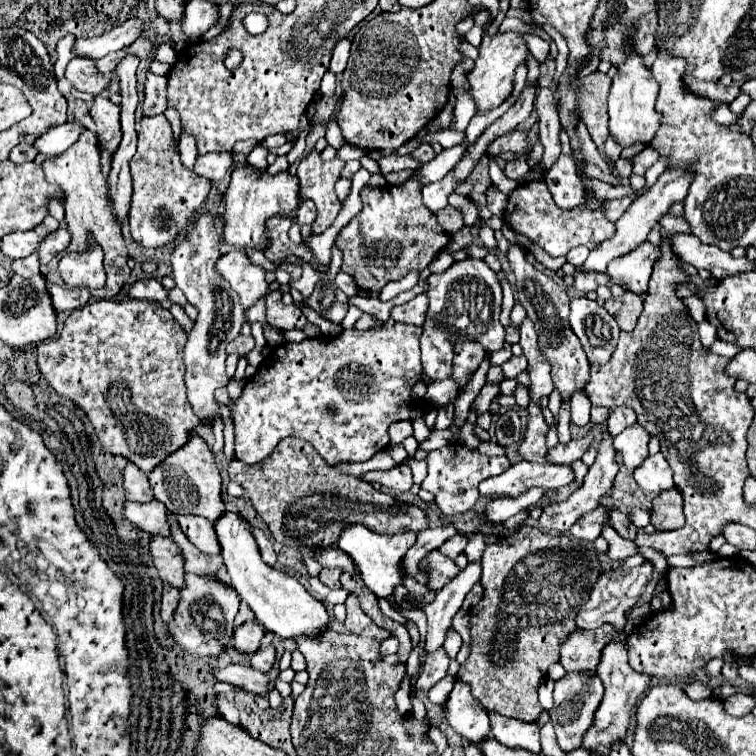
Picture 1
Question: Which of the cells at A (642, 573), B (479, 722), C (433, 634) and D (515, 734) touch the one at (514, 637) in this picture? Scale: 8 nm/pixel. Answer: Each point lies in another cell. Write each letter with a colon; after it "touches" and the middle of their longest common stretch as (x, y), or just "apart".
A: touches (576, 615)
B: touches (472, 693)
C: touches (481, 570)
D: touches (511, 717)

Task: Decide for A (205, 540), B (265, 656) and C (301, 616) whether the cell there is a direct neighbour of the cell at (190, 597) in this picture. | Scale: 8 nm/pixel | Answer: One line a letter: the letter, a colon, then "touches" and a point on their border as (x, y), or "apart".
A: apart
B: apart
C: touches (236, 592)

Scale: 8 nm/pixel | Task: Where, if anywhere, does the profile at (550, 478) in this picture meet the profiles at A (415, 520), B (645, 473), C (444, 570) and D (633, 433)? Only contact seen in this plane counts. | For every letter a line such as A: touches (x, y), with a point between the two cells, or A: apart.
A: apart
B: apart
C: apart
D: apart

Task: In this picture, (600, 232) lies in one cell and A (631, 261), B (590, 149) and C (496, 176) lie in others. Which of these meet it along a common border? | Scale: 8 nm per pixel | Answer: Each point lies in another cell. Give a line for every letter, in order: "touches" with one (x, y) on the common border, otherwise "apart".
A: apart
B: apart
C: touches (514, 189)

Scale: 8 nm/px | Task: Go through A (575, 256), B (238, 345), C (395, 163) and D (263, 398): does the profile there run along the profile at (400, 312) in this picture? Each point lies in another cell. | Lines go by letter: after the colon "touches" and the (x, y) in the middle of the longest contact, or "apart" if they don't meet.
A: apart
B: apart
C: apart
D: touches (409, 323)

